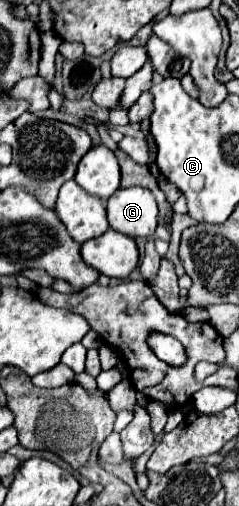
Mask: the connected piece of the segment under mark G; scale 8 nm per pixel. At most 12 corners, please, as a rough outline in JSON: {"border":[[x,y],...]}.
{"border":[[119,188],[107,200],[113,230],[149,238],[157,202],[145,188]]}

